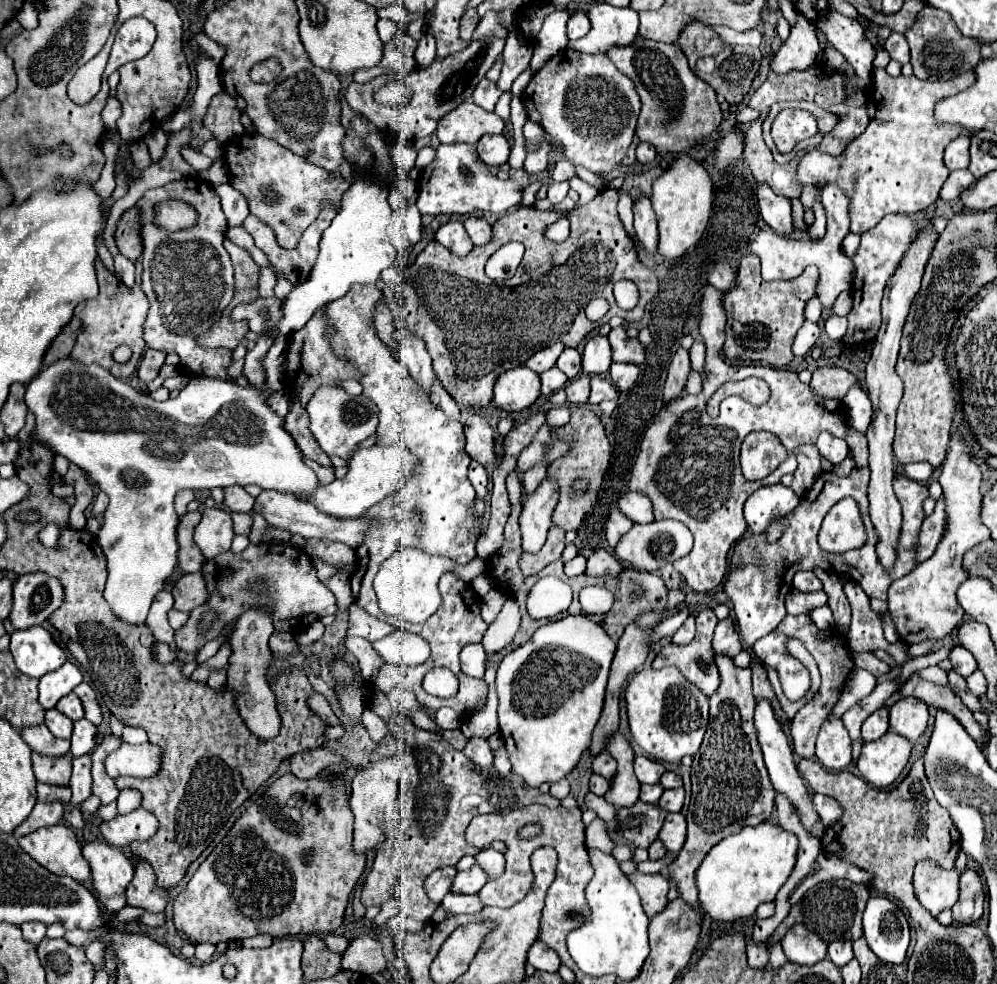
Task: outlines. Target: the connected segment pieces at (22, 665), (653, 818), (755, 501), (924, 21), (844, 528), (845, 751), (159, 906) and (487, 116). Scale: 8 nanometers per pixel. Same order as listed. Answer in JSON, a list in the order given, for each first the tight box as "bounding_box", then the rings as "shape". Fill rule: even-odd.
[{"bounding_box":[11,627,67,677],"shape":[[[29,627],[17,629],[11,633],[11,647],[15,665],[29,677],[41,677],[43,673],[59,669],[67,655],[57,643],[53,641],[51,633],[43,627]]]},{"bounding_box":[617,801,665,849],"shape":[[[637,801],[633,807],[623,807],[617,811],[617,833],[635,847],[647,849],[659,835],[665,811],[657,805]]]},{"bounding_box":[745,483,799,533],"shape":[[[783,483],[755,491],[745,503],[745,521],[753,533],[763,533],[769,521],[791,513],[799,505],[799,495]]]},{"bounding_box":[905,7,981,81],"shape":[[[927,7],[921,11],[915,25],[905,33],[909,47],[911,47],[911,65],[915,71],[915,77],[927,79],[927,81],[947,81],[955,75],[973,69],[981,55],[979,55],[979,43],[975,39],[967,39],[959,35],[959,29],[955,27],[951,15],[945,11],[939,11],[935,7]]]},{"bounding_box":[819,499,867,553],"shape":[[[841,499],[823,520],[819,531],[819,545],[828,553],[845,553],[865,544],[867,535],[856,501]]]},{"bounding_box":[815,719,851,771],"shape":[[[831,719],[821,725],[815,757],[831,771],[841,771],[851,763],[851,737],[841,719]]]},{"bounding_box":[127,859,169,913],"shape":[[[137,859],[133,881],[131,881],[129,887],[127,887],[127,905],[129,905],[129,907],[141,907],[141,909],[145,909],[145,911],[149,911],[149,913],[161,913],[161,911],[165,911],[167,901],[169,901],[169,899],[167,899],[167,891],[155,885],[155,873],[153,873],[151,863],[145,861],[145,859]]]},{"bounding_box":[437,101,505,143],"shape":[[[465,101],[437,121],[437,137],[441,143],[477,143],[481,135],[503,133],[503,129],[505,123],[501,117],[483,107],[475,107],[473,101]]]}]

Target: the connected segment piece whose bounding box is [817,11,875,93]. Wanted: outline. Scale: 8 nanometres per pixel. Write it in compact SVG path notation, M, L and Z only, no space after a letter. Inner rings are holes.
M829 11L823 21L817 23L817 27L827 35L829 43L845 55L845 59L853 65L857 77L863 79L865 91L871 89L871 63L875 59L875 47L871 41L865 39L865 29L859 25L859 21L843 17L835 11Z

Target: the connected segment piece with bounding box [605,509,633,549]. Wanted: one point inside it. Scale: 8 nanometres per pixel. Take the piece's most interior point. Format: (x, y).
(617, 525)

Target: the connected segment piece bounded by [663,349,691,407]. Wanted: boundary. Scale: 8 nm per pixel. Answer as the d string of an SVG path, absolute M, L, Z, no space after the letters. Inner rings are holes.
M679 349L673 355L671 367L669 367L669 375L667 375L665 391L663 391L663 407L669 407L669 403L683 393L685 381L687 381L687 375L689 375L689 369L691 369L689 351L687 349Z

